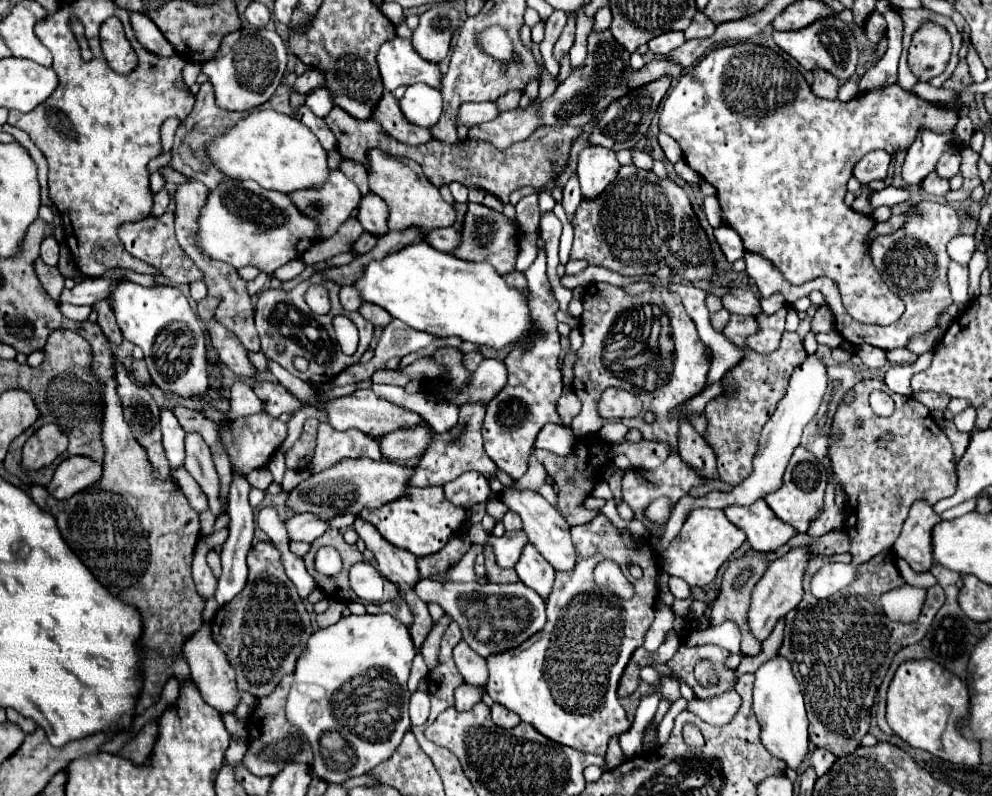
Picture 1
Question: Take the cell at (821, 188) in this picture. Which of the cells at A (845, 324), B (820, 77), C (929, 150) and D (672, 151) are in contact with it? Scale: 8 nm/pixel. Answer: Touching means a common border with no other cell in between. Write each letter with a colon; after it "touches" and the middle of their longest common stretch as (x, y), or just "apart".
A: touches (837, 287)
B: touches (819, 96)
C: touches (928, 129)
D: touches (675, 140)

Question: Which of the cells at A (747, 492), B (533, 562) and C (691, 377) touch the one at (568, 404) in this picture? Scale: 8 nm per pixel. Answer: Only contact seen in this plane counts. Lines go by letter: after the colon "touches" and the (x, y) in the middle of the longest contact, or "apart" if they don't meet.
A: apart
B: apart
C: touches (580, 406)

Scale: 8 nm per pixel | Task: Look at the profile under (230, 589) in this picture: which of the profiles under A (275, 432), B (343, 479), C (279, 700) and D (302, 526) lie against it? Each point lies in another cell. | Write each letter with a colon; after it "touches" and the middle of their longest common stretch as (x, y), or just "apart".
A: touches (240, 473)
B: apart
C: apart
D: apart

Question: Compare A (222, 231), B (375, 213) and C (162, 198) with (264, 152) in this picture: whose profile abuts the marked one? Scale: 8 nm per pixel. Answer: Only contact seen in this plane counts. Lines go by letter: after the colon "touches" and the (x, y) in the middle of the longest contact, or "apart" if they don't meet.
A: touches (259, 184)
B: apart
C: apart

